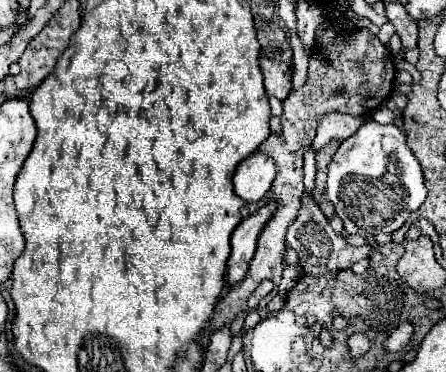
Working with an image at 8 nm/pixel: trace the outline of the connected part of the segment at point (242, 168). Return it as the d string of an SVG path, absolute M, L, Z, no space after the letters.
M254 152L236 168L234 192L248 204L258 202L272 188L276 174L278 174L278 168L274 160L266 154Z

